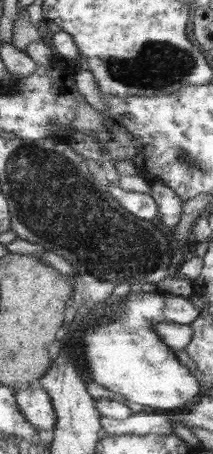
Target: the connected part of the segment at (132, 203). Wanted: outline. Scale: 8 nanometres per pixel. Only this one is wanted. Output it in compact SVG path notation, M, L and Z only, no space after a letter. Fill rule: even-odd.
M116 183L109 184L107 188L123 208L129 210L129 212L135 214L138 218L155 222L158 221L160 216L159 204L153 196L147 193L123 190Z

